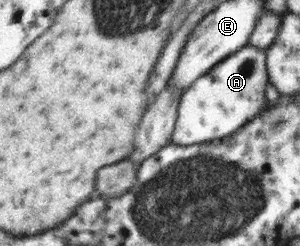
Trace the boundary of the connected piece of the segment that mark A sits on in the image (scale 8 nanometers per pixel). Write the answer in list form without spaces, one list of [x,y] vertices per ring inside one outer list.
[[[249,44],[241,46],[182,94],[172,143],[184,146],[207,143],[241,129],[266,108],[265,86],[268,82],[264,50]]]

